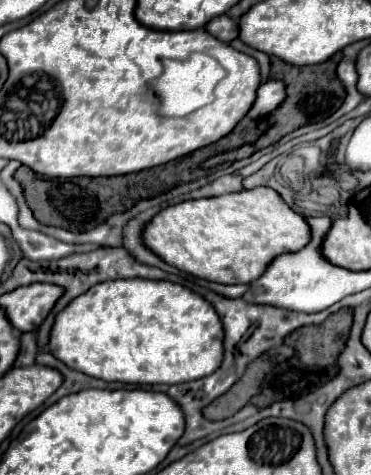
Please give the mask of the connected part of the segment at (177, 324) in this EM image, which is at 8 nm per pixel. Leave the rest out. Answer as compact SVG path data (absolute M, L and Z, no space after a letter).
M117 279L93 285L55 319L51 351L71 369L103 381L187 383L221 365L225 331L213 305L189 287L153 279Z

